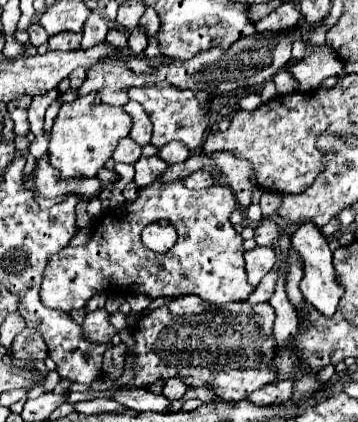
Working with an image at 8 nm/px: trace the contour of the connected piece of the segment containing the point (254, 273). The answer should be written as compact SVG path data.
M256 246L254 250L248 250L244 254L244 258L246 258L248 284L254 286L254 288L258 286L260 278L264 274L268 274L276 266L276 250L274 250L274 246L266 246L266 248Z

